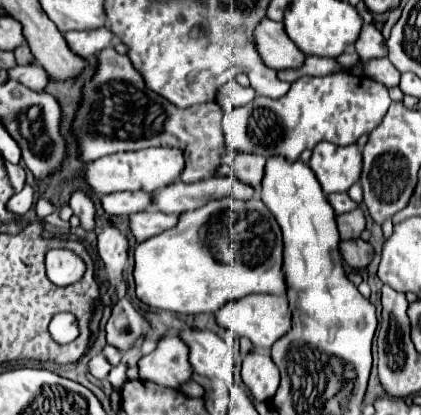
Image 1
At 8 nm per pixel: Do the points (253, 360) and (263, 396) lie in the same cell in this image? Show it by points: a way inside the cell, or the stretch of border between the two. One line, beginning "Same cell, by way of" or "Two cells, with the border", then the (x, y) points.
Same cell, by way of (256, 384)

